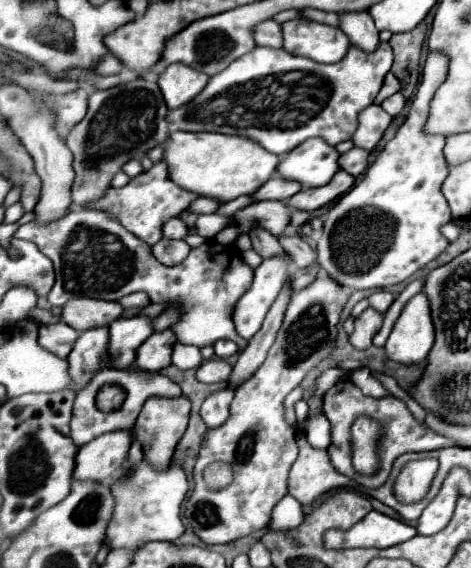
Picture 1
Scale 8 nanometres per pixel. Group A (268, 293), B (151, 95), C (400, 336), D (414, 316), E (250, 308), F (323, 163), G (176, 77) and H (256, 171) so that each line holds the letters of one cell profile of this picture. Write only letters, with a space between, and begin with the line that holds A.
A E
B
C D
F
G
H

